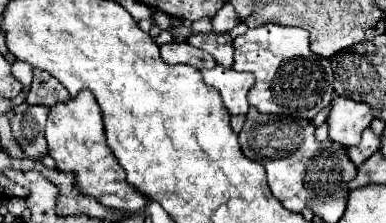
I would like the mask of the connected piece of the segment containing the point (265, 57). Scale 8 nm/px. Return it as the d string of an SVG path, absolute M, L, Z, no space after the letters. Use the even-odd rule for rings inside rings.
M263 24L247 30L233 40L237 72L253 72L257 82L249 90L249 104L265 114L301 116L313 120L323 108L327 108L335 96L333 70L327 58L317 56L309 48L309 34L303 28ZM297 62L297 64L289 64Z

